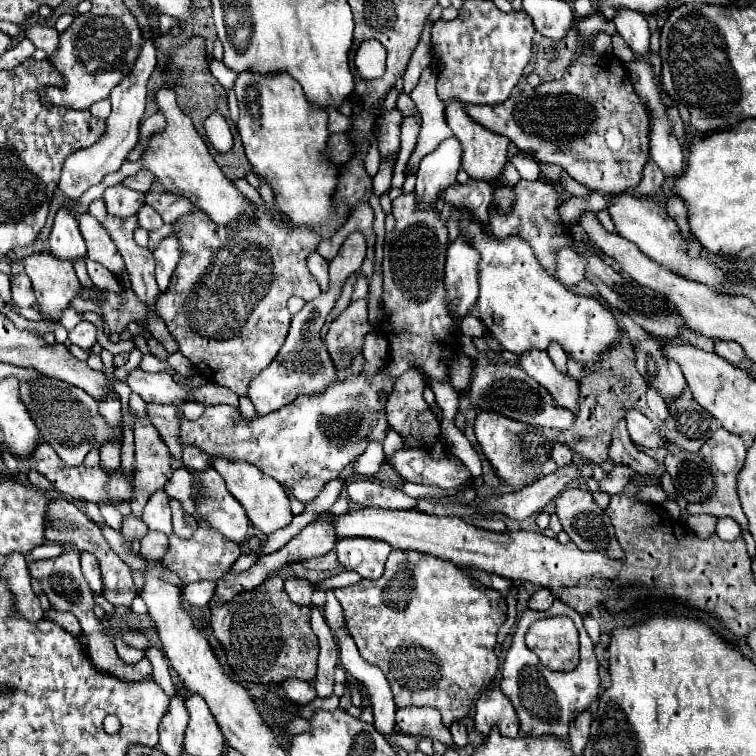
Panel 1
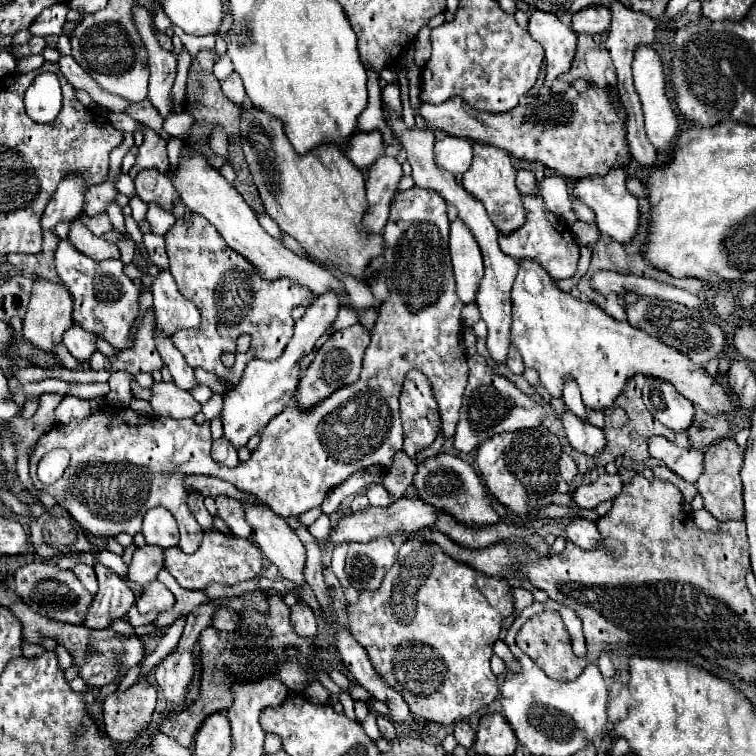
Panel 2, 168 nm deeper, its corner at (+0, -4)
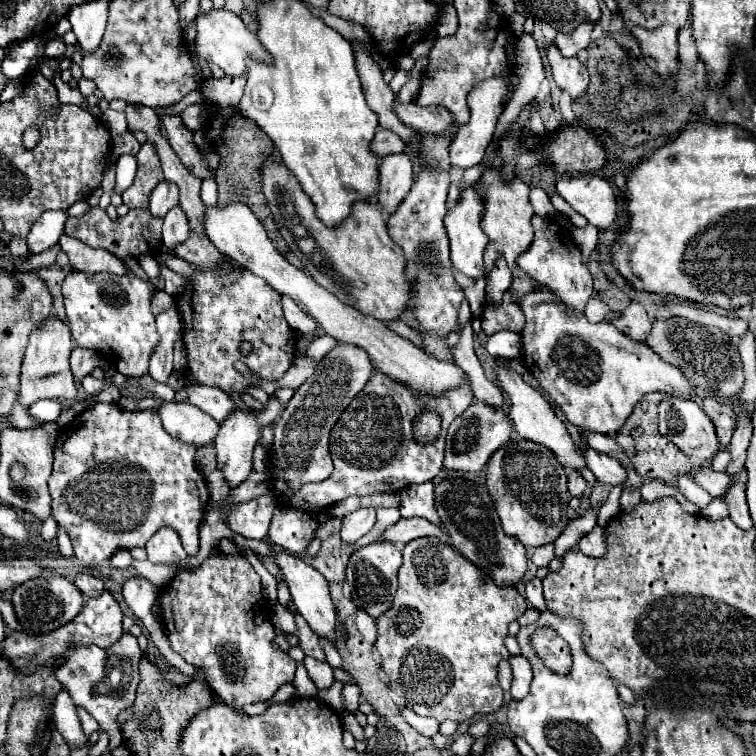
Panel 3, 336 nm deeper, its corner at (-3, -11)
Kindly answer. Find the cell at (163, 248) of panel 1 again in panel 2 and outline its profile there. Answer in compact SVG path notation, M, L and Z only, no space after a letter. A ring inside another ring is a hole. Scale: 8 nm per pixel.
M167 268L155 276L151 284L153 308L157 318L157 328L161 328L167 336L173 336L181 328L191 328L191 324L201 326L201 314L195 304L185 300Z

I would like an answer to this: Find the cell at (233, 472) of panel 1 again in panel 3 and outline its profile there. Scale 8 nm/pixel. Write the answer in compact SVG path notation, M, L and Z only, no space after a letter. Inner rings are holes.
M288 551L276 553L274 559L276 559L278 567L282 569L282 575L290 587L290 593L292 593L292 603L296 605L298 613L306 619L306 623L310 625L310 629L318 637L326 639L328 643L332 643L336 647L336 609L334 609L330 589L328 589L328 581L324 579L324 575L318 573L312 565L304 563L302 559L292 557Z

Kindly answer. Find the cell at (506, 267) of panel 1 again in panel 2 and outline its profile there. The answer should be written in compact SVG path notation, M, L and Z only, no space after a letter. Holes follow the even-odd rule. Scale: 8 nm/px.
M521 260L513 290L513 324L509 342L521 352L527 368L539 372L541 384L555 398L561 398L563 380L573 376L581 388L585 406L603 410L613 404L615 396L623 392L627 378L641 372L669 380L675 388L701 406L709 416L733 418L739 410L735 394L725 388L719 376L709 374L703 366L693 364L685 354L669 348L661 340L633 328L629 322L619 322L607 316L599 306L573 298L555 286L553 278L535 260Z

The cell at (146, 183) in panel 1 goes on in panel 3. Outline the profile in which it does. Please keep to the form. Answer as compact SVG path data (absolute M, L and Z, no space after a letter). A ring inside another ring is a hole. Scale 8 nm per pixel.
M176 205L168 215L164 217L164 227L162 227L162 245L166 251L172 251L176 245L184 243L188 239L188 219L184 219L184 211Z

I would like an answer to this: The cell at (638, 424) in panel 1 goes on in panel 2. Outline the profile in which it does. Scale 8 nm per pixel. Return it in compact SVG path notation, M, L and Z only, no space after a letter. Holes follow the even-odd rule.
M649 436L647 444L649 444L649 454L653 458L665 462L681 478L697 482L697 476L701 476L703 452L697 452L693 448L681 448L663 436Z

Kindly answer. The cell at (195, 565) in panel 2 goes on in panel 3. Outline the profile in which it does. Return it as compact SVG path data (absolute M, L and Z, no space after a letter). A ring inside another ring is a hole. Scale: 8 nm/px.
M228 555L224 559L208 557L194 571L180 571L166 593L161 593L159 607L170 647L186 659L186 663L204 671L204 677L210 689L222 697L228 705L244 707L248 703L268 701L284 683L292 683L296 661L274 647L274 625L270 621L270 609L262 595L260 575L254 571L250 561L244 555Z

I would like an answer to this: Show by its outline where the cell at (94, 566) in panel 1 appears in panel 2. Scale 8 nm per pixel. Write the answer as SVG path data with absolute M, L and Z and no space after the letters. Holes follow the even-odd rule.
M77 564L73 568L75 576L83 582L83 586L91 592L91 594L97 594L97 578L95 578L95 572L93 572L93 566L87 566L87 564Z

